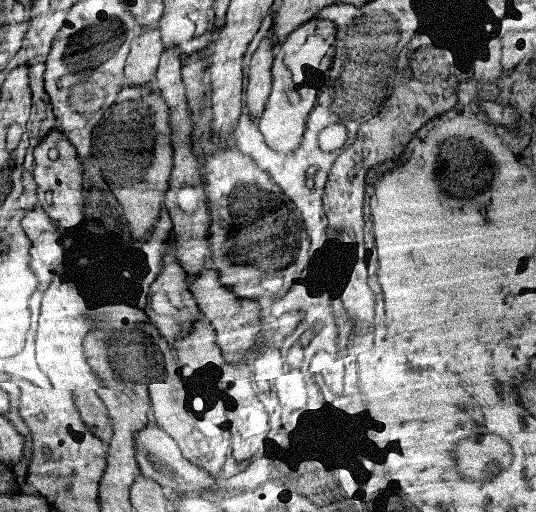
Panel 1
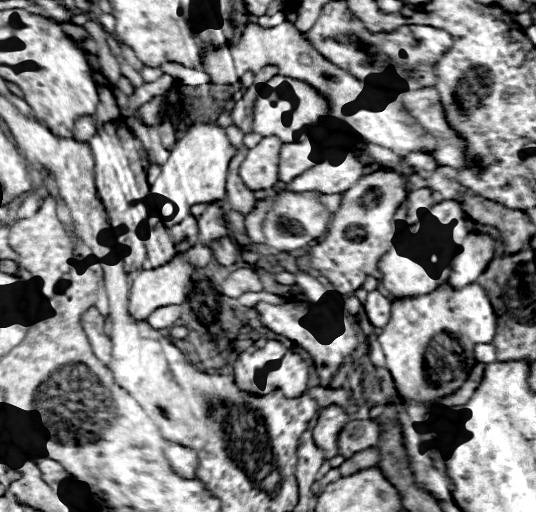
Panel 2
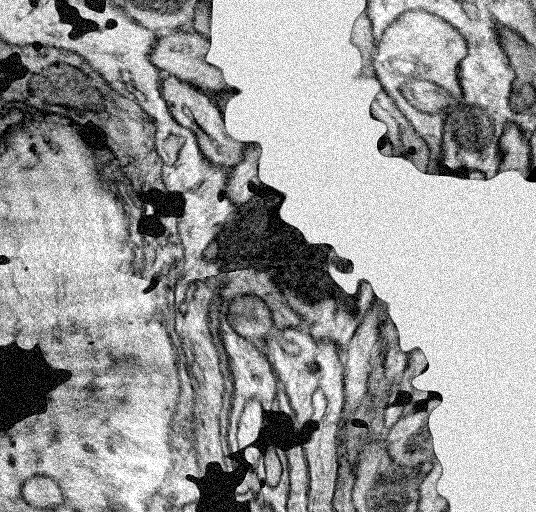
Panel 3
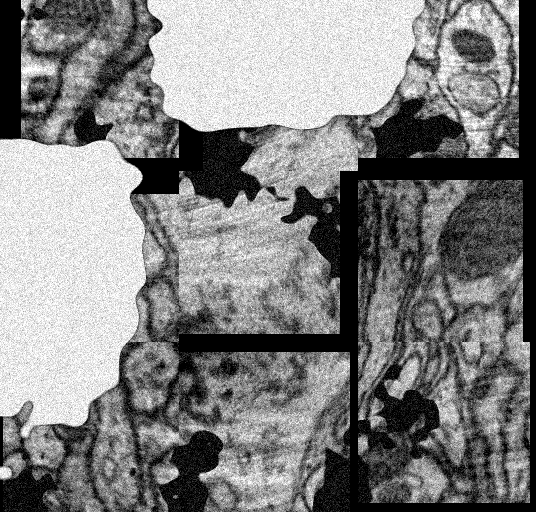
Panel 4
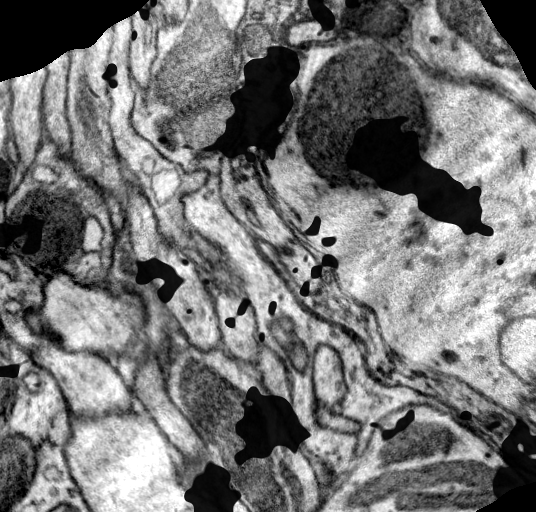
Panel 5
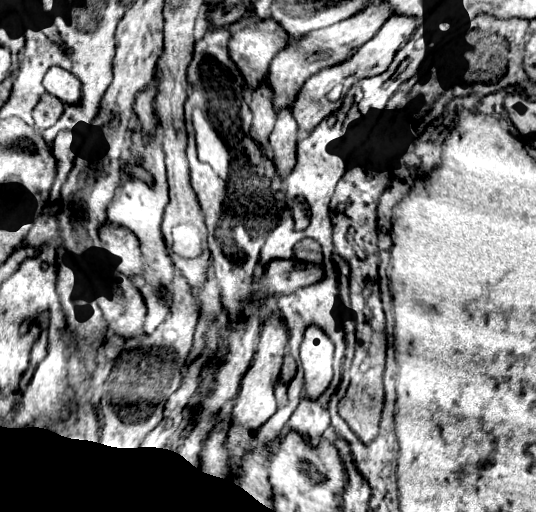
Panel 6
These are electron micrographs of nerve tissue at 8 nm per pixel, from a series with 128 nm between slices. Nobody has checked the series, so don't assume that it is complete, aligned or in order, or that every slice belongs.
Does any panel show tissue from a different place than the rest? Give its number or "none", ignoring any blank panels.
2

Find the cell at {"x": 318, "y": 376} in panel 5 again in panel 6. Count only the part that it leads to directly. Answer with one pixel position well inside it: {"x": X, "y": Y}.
{"x": 315, "y": 350}

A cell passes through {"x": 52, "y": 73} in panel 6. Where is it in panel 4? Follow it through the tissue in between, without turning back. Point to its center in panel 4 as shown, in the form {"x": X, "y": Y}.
{"x": 155, "y": 362}

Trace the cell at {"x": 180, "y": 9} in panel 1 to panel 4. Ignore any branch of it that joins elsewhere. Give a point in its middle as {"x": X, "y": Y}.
{"x": 492, "y": 240}

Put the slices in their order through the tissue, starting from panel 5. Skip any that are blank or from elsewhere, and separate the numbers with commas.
5, 1, 4, 3, 6

